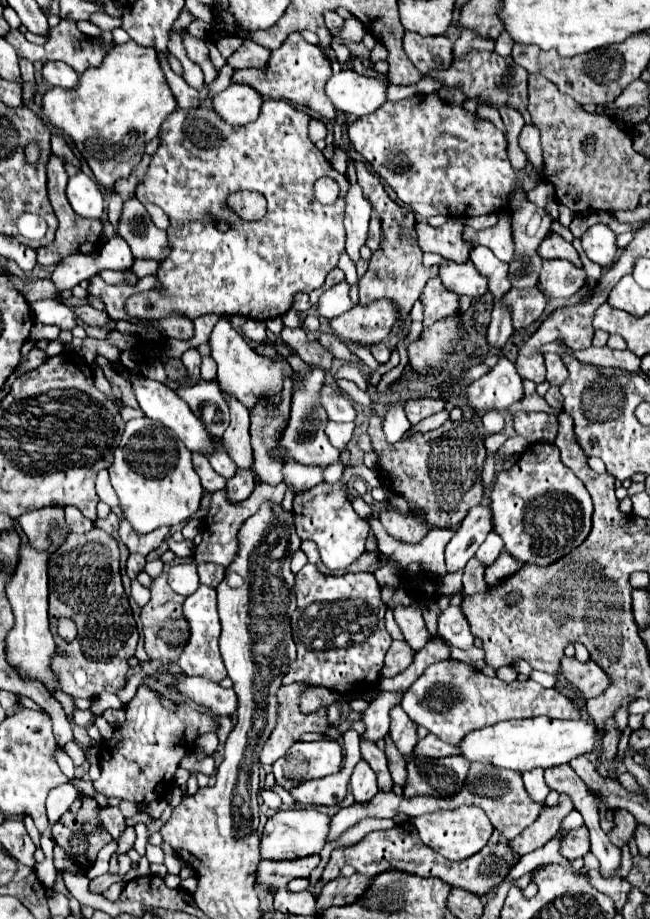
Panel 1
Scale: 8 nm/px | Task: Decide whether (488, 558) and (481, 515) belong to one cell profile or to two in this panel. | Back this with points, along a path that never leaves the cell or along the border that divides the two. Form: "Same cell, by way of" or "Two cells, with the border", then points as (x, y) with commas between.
Two cells, with the border (474, 557), (474, 554), (476, 554), (478, 548), (482, 545), (482, 542), (486, 540), (488, 534), (493, 529)

